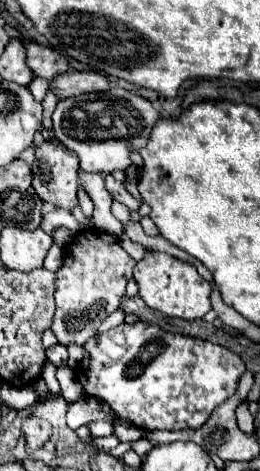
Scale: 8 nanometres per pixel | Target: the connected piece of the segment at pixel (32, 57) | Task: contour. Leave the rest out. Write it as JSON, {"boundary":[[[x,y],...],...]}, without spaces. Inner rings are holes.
{"boundary":[[[27,40],[23,44],[27,48],[27,66],[33,70],[35,76],[53,80],[55,76],[67,72],[69,62],[57,52],[53,52],[51,48],[35,44],[35,42],[27,42]]]}

